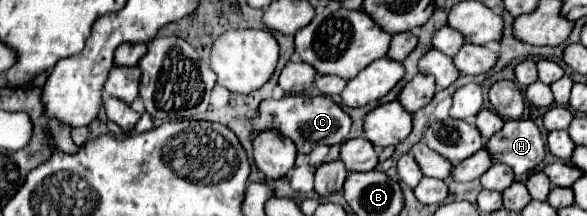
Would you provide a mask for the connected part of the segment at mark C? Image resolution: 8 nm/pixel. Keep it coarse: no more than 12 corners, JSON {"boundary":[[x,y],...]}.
{"boundary":[[327,96],[263,100],[253,132],[273,128],[299,154],[341,144],[351,118]]}

